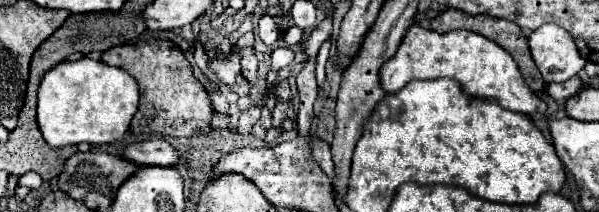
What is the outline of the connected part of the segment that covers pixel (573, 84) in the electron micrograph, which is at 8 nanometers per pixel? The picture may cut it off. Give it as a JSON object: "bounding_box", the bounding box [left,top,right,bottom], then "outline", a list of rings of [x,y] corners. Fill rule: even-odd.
{"bounding_box":[548,76,582,100],"outline":[[[574,76],[562,84],[550,84],[548,94],[556,100],[568,100],[570,96],[574,96],[580,90],[580,86],[582,86],[582,80],[578,76]]]}

